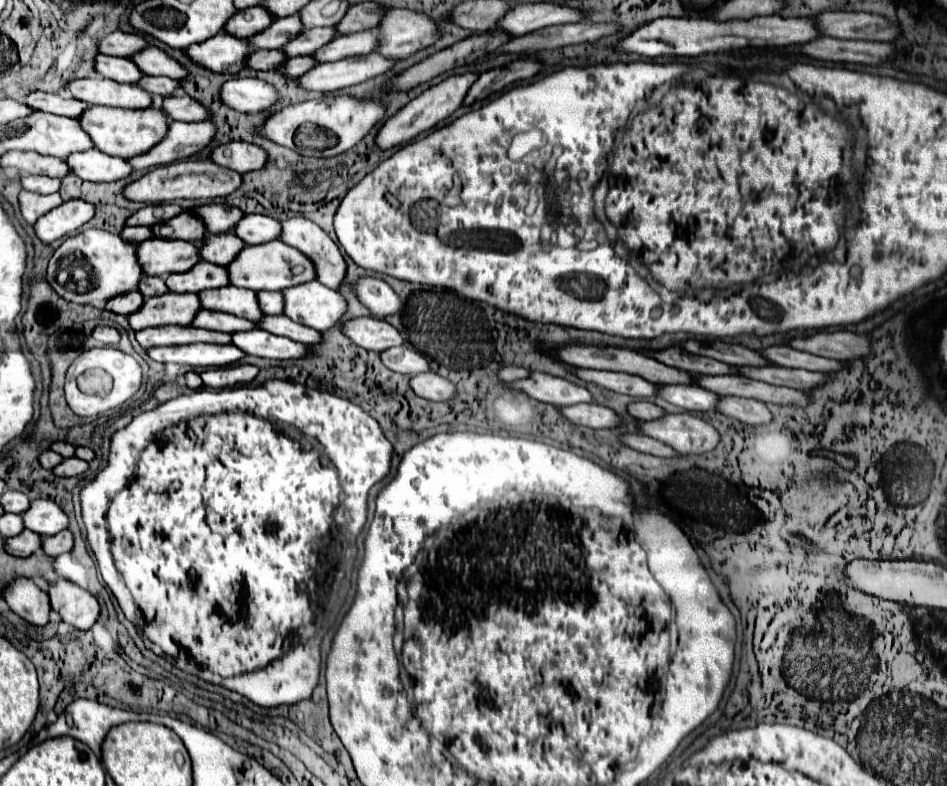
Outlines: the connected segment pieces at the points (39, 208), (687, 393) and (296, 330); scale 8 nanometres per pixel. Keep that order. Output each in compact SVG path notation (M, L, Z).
M27 190L19 192L19 208L21 208L21 214L23 214L27 224L35 224L35 220L39 216L47 214L49 210L53 210L61 202L63 200L61 200L59 194L41 196L41 194L33 194L33 192L27 192Z
M669 384L663 386L657 392L659 398L687 410L687 412L707 412L707 410L715 410L717 400L721 398L719 394L713 394L709 390L703 390L695 384L691 386L681 386L681 384Z
M267 316L261 318L261 322L253 322L257 328L261 330L267 330L267 332L273 332L277 336L287 336L295 342L301 342L301 344L315 344L315 342L321 342L321 334L313 328L307 328L307 326L301 326L293 320L289 320L287 316Z

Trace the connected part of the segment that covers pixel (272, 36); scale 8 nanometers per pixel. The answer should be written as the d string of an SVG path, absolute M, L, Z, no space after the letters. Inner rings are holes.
M287 16L287 18L277 18L269 30L261 30L261 34L255 34L249 40L249 50L259 50L259 48L279 48L285 42L289 42L295 34L303 30L299 18Z

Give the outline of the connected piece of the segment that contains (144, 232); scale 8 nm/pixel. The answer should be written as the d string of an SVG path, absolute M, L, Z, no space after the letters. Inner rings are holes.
M125 226L121 232L121 238L125 238L131 244L137 244L147 238L153 238L153 232L149 226Z

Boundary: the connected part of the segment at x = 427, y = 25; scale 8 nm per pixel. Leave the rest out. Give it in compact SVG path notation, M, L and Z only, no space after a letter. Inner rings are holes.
M387 10L377 28L381 30L381 46L377 46L375 52L381 54L383 58L405 58L439 40L435 20L411 10Z

